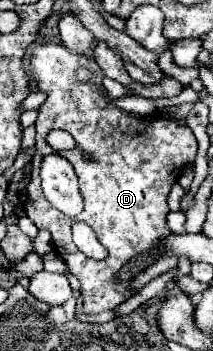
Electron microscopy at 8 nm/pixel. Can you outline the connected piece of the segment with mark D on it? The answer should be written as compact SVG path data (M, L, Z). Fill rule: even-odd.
M61 44L35 46L31 50L29 66L37 80L37 90L47 92L49 96L39 108L39 118L35 122L37 152L31 161L32 179L27 187L23 207L37 228L47 228L53 234L55 252L65 260L69 272L81 282L81 296L85 298L83 310L87 314L99 314L129 300L133 294L131 282L115 284L115 272L119 272L123 264L131 264L131 260L147 256L147 252L159 244L163 236L171 234L167 226L167 194L185 170L187 162L195 160L197 140L187 126L179 126L173 120L165 120L160 116L133 118L109 104L97 90L103 80L103 70L97 68L95 60L77 56ZM79 66L93 72L93 78L85 84L77 78ZM51 130L67 130L77 142L75 150L61 152L61 156L73 164L79 178L81 196L85 200L85 210L75 218L69 218L53 208L41 190L41 162L47 154L55 154L55 150L45 140L47 132ZM83 152L91 154L93 160L85 160ZM75 222L87 222L93 228L99 242L109 250L105 260L97 262L77 250L71 240L71 226Z

